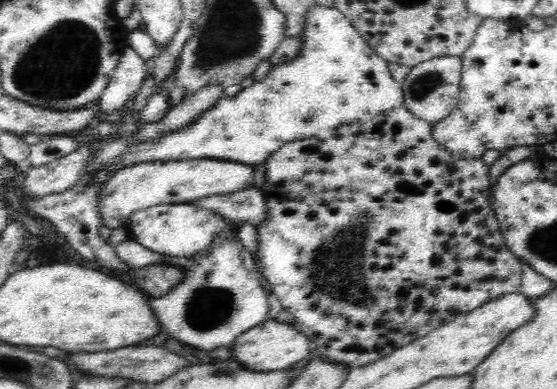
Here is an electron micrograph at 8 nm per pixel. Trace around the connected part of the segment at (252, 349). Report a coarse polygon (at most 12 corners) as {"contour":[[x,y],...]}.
{"contour":[[267,320],[233,342],[254,372],[285,370],[312,351],[293,324]]}

